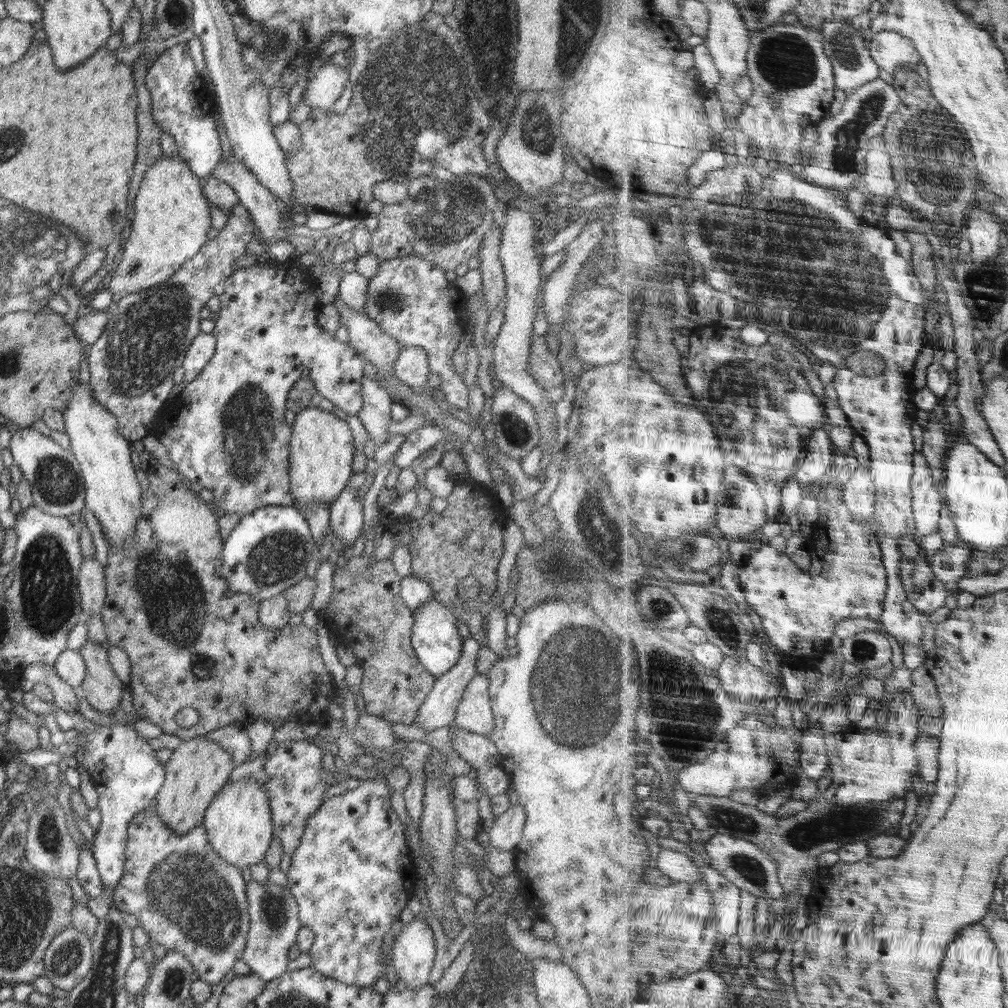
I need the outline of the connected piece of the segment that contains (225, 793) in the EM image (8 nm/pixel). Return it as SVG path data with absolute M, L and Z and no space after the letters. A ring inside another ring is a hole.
M251 778L227 782L214 796L208 806L203 824L208 842L218 855L240 872L244 866L251 866L264 860L269 844L274 839L273 819L269 800L260 786Z

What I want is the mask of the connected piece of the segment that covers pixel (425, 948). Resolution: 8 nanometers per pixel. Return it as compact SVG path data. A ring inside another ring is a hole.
M423 920L406 923L394 938L390 952L392 966L408 988L417 989L428 984L436 949L432 929Z

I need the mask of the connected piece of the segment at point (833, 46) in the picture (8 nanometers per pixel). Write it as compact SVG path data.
M852 17L827 22L822 31L825 38L825 50L835 66L838 88L850 93L884 75L881 66L873 57L871 47L868 48L866 44L863 30L858 30L852 24Z

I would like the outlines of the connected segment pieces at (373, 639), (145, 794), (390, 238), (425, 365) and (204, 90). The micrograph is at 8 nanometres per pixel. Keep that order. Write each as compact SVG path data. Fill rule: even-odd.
M346 555L333 573L333 593L330 603L325 610L323 620L330 632L335 633L339 641L348 643L363 667L361 694L364 694L365 710L385 721L411 725L424 702L427 694L432 690L436 678L421 665L411 645L412 627L414 624L411 611L401 597L401 579L391 559L374 561L370 555L370 562L362 574L351 574L345 563Z
M114 723L110 726L97 725L91 731L85 734L87 743L82 746L84 749L83 760L84 767L98 792L98 810L100 810L101 823L100 828L96 830L94 841L89 849L92 851L99 875L106 889L116 888L120 878L122 878L125 860L126 860L126 842L127 829L132 821L140 812L150 808L152 799L156 799L160 787L165 780L165 766L159 764L156 757L156 751L148 743L148 739L143 737L134 729L134 724Z
M430 173L428 176L408 182L408 187L409 195L406 200L385 204L382 211L375 215L378 218L378 226L371 232L369 250L377 256L379 265L384 260L406 256L423 258L445 271L455 270L460 264L468 263L472 253L479 250L484 234L496 225L492 212L501 206L501 203L494 195L493 181L486 182L484 177L476 174L462 174L459 177L441 181Z
M410 347L399 350L393 368L394 376L410 388L420 389L427 384L428 374L430 374L429 363L424 350L420 348Z
M188 42L166 49L157 60L150 63L145 76L145 85L150 90L153 119L164 133L174 138L180 158L201 181L210 176L222 156L220 139L214 121L215 97L208 84L196 71L190 57Z

